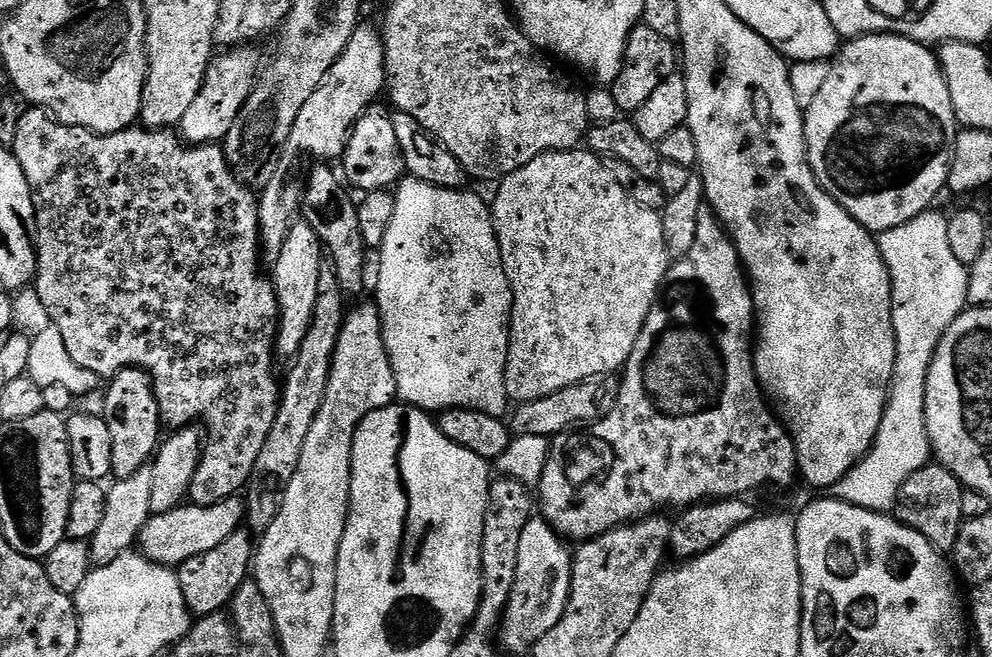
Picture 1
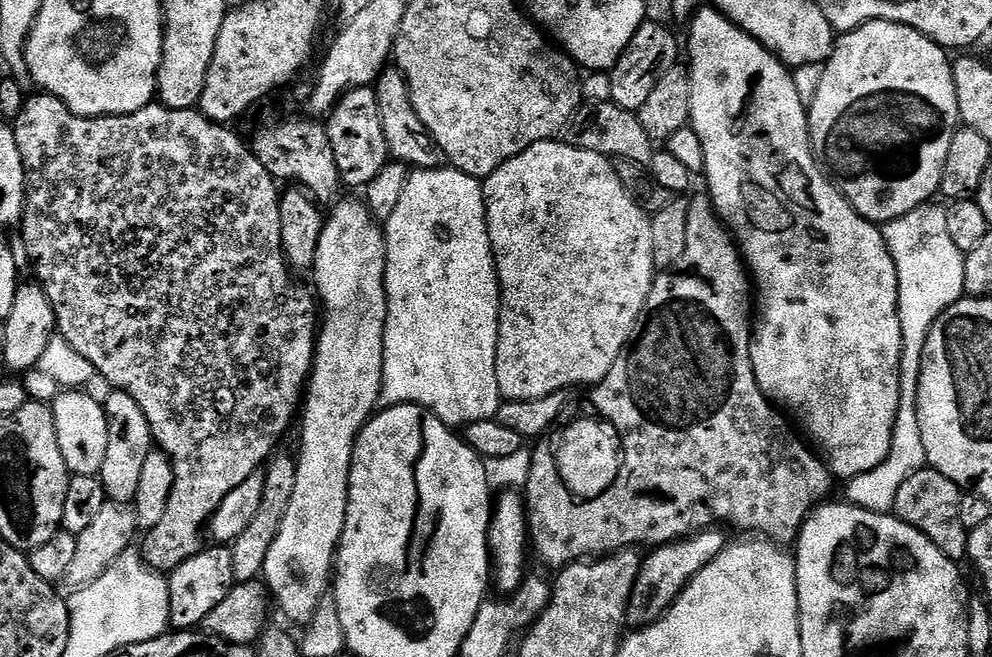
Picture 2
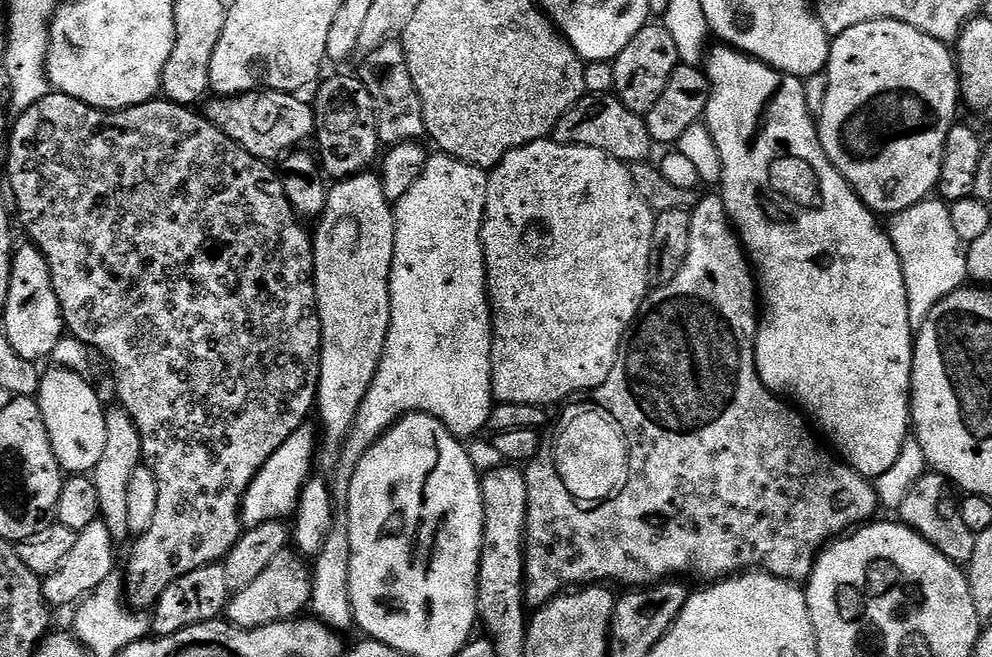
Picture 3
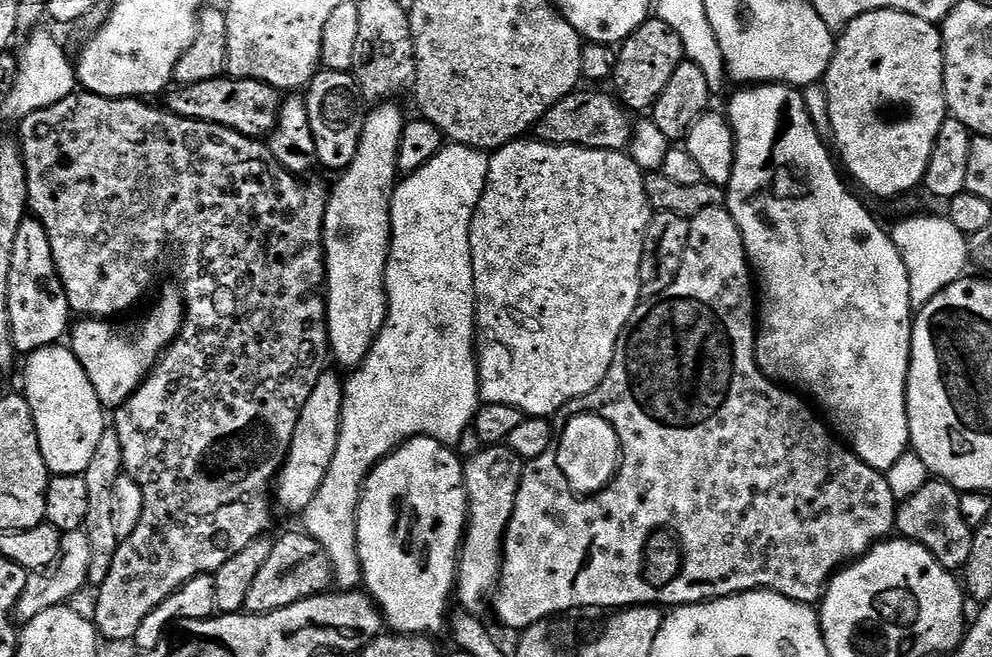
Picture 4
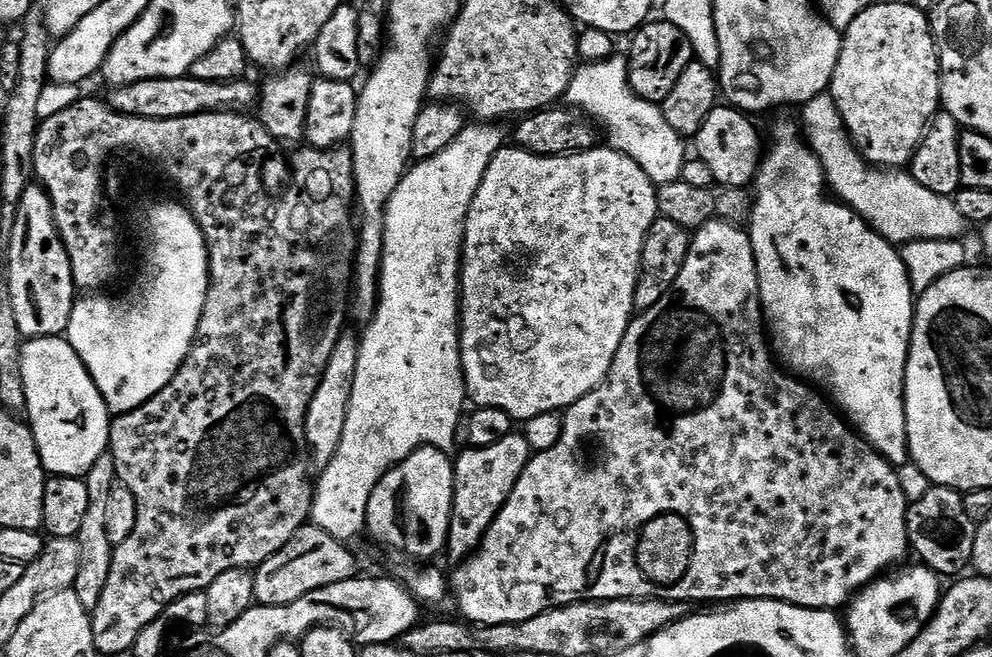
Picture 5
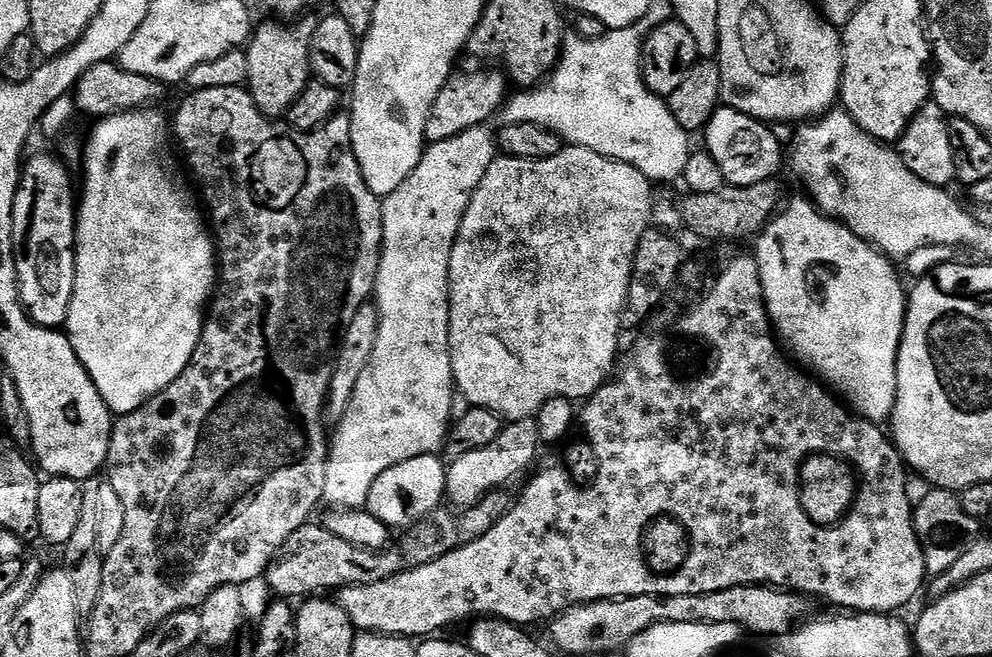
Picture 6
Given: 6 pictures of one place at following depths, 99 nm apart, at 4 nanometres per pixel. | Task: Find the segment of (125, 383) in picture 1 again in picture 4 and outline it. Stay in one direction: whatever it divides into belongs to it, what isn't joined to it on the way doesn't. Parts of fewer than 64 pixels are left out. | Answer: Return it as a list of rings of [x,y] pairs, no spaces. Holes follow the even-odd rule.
[[[106,430],[102,434],[102,442],[98,442],[98,450],[94,452],[94,458],[90,461],[87,472],[84,473],[84,481],[86,482],[86,490],[90,493],[90,514],[86,514],[86,522],[84,528],[88,534],[88,541],[92,550],[92,562],[88,571],[88,584],[99,586],[106,582],[106,576],[110,574],[110,566],[114,562],[114,554],[118,550],[121,537],[116,529],[116,499],[114,498],[114,490],[118,478],[124,472],[124,454],[122,442],[119,441],[118,434],[114,430]]]

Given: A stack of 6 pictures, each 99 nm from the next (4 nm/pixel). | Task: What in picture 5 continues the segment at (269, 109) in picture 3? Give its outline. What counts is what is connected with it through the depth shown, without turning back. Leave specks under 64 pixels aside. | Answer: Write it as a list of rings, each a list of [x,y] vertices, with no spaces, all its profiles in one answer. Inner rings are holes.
[[[191,74],[178,78],[146,78],[130,86],[112,88],[106,102],[118,114],[138,118],[190,118],[203,112],[243,112],[255,109],[258,104],[258,88],[248,78],[230,82],[202,82]]]

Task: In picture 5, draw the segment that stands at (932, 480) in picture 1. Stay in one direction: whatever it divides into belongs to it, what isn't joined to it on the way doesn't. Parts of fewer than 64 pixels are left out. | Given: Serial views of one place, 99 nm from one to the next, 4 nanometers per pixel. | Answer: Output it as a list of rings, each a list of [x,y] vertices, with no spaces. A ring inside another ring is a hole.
[[[933,486],[923,498],[909,503],[906,518],[908,547],[923,567],[941,578],[959,577],[965,571],[963,568],[971,565],[976,527],[970,514],[966,514],[963,495],[955,488]]]

